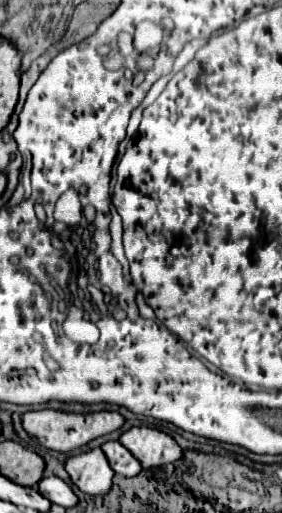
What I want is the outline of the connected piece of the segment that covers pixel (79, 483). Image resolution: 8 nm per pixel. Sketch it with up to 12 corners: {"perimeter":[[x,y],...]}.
{"perimeter":[[101,448],[65,462],[85,494],[105,494],[113,470]]}

